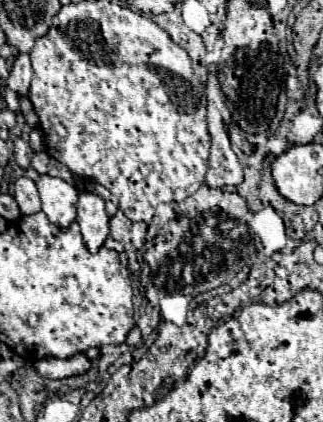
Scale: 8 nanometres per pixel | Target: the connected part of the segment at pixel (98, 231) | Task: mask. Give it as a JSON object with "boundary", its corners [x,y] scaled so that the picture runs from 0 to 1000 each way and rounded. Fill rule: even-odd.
{"boundary":[[[251,455],[238,479],[238,526],[263,583],[300,597],[337,559],[337,512],[325,502],[325,474],[288,455]]]}

